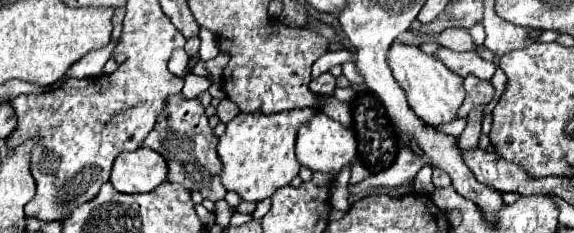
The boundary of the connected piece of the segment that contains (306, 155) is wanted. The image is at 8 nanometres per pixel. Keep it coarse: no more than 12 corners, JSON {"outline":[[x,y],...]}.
{"outline":[[317,113],[295,153],[311,171],[339,173],[357,157],[351,129]]}

